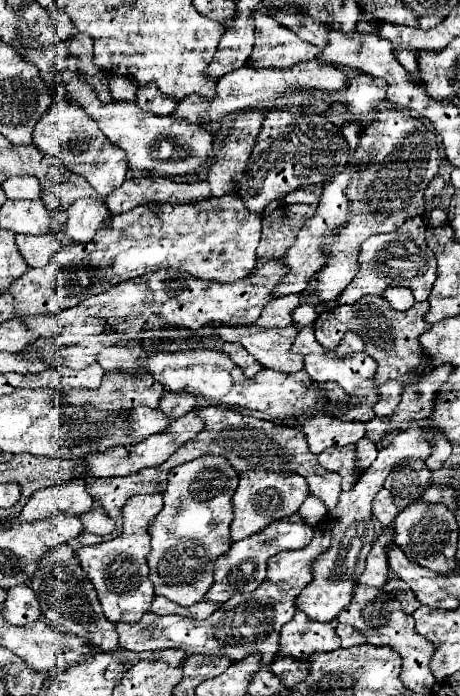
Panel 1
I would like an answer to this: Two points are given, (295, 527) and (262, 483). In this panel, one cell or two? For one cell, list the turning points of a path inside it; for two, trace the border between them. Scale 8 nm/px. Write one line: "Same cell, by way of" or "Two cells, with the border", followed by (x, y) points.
Two cells, with the border (233, 542), (241, 541), (243, 538), (254, 535), (254, 533), (259, 533), (276, 521), (281, 521), (298, 514)

